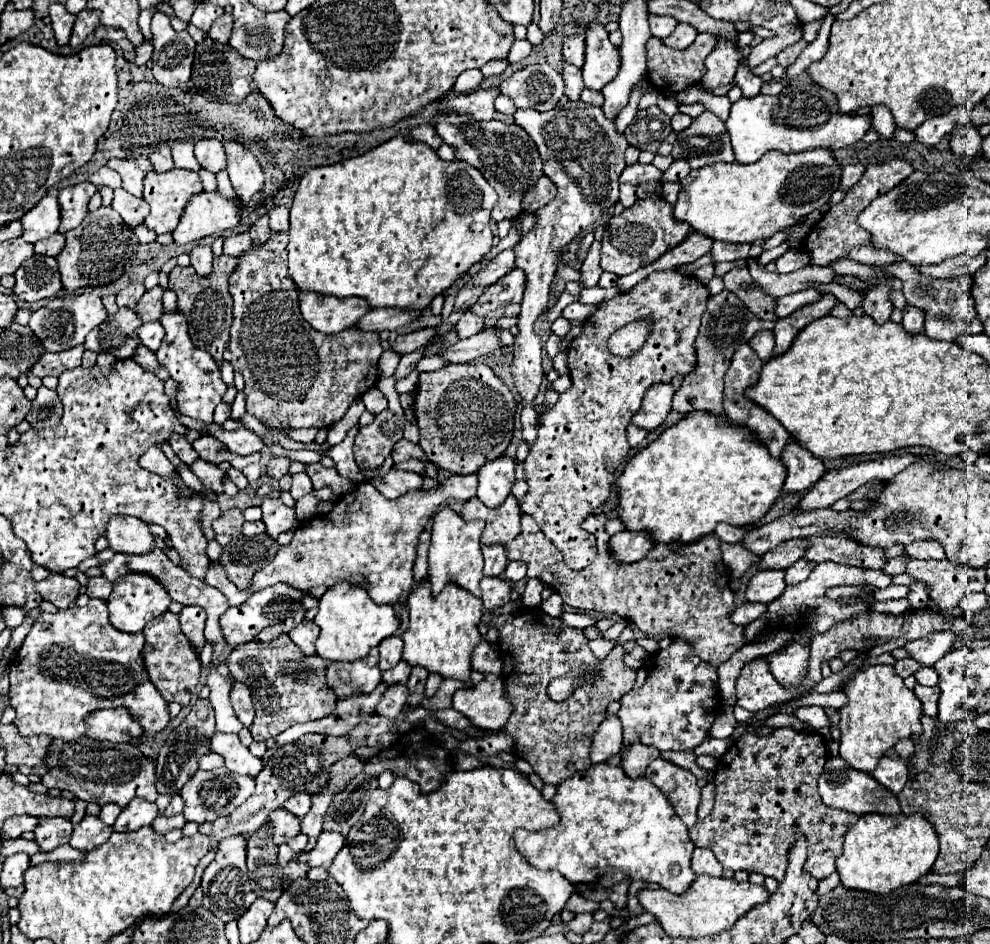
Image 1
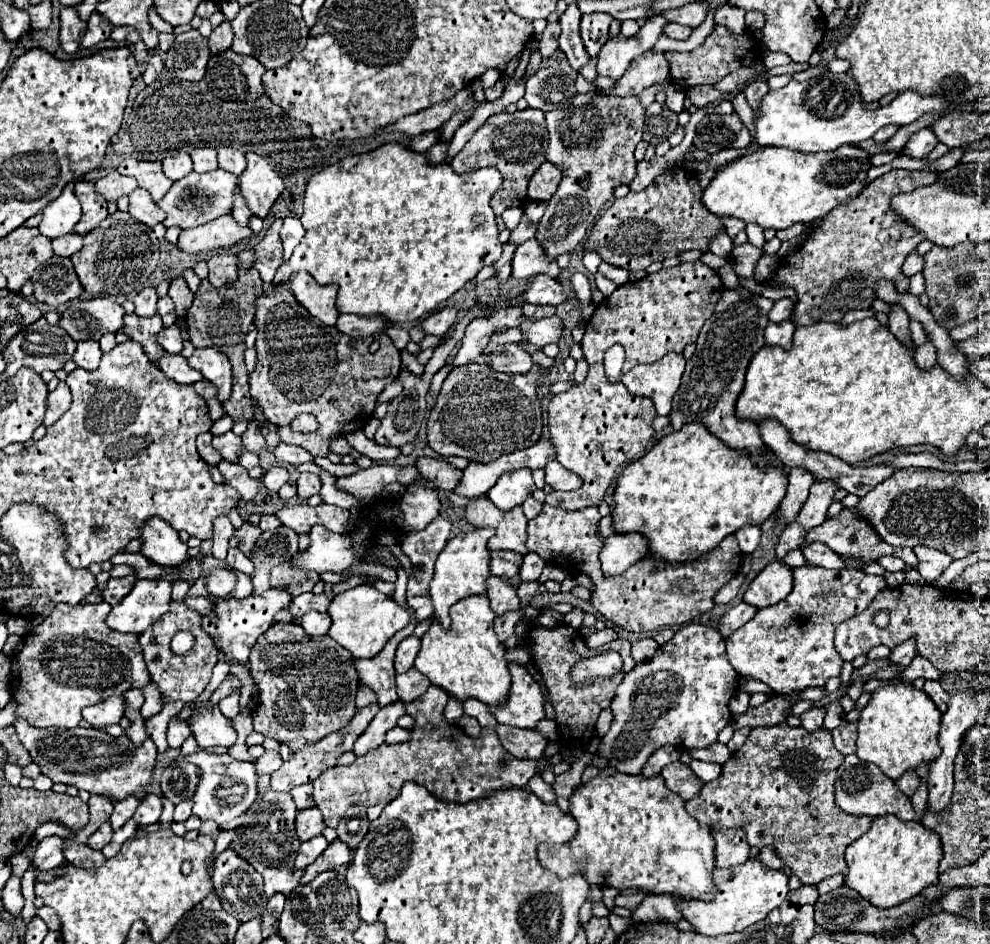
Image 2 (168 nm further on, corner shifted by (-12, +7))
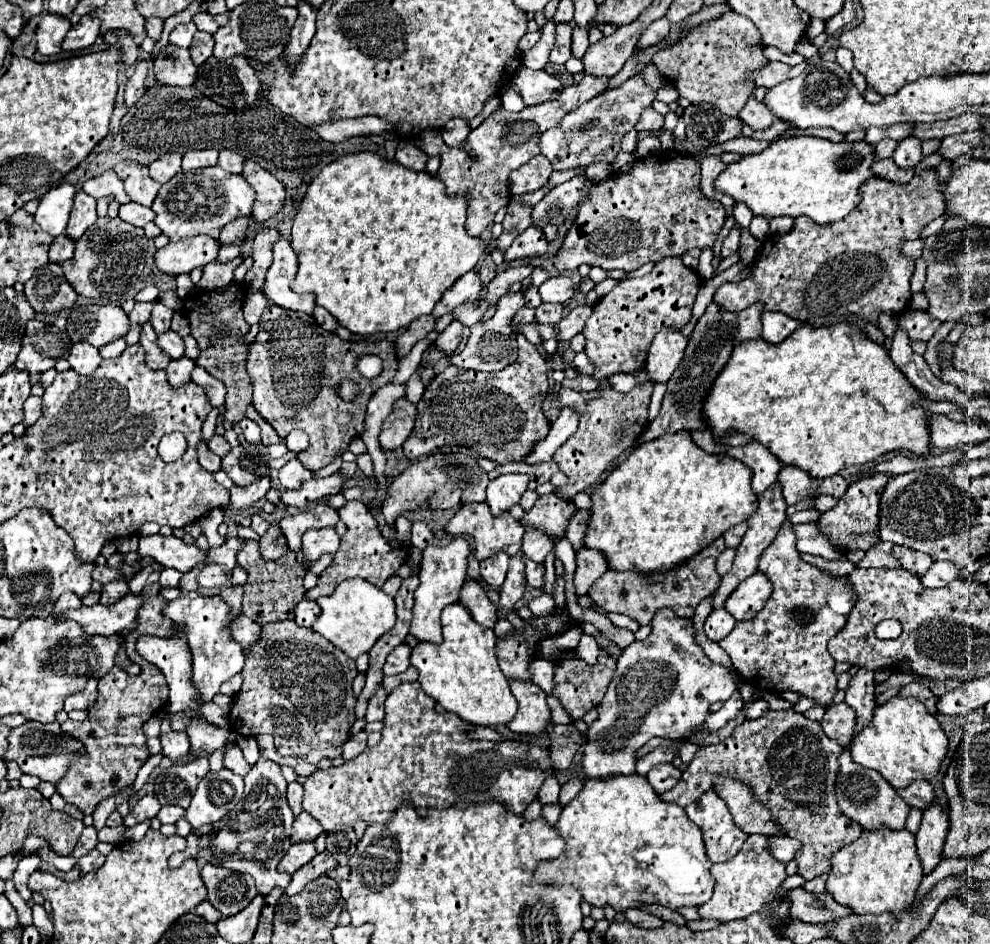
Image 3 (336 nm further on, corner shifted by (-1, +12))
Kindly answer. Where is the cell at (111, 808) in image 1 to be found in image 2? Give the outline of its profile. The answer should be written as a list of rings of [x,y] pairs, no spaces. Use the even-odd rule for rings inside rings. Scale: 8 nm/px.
[[[128,797],[128,799],[124,799],[124,801],[116,801],[116,803],[114,803],[114,813],[112,813],[112,817],[110,817],[110,825],[112,825],[114,829],[120,829],[120,827],[134,815],[138,803],[140,803],[140,801],[138,801],[136,797]]]

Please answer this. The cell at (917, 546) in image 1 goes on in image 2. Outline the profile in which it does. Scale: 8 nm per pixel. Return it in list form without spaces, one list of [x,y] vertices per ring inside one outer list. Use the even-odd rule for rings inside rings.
[[[916,545],[914,553],[920,559],[920,563],[918,563],[916,569],[920,571],[920,575],[926,581],[938,579],[942,575],[942,571],[954,561],[952,557],[948,557],[948,553],[938,551],[938,549],[930,549],[930,547],[924,547],[924,545]]]

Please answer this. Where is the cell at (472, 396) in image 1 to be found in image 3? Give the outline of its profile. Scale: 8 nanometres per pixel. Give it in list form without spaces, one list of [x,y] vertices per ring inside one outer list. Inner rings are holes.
[[[517,332],[517,344],[517,360],[501,372],[473,372],[447,366],[431,380],[417,404],[415,428],[403,444],[407,460],[427,456],[443,444],[457,444],[497,464],[521,462],[533,450],[533,444],[547,436],[549,420],[541,408],[549,392],[547,362],[521,332]]]

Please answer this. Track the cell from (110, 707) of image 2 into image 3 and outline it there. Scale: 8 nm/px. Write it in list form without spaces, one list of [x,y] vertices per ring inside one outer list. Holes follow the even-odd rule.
[[[89,680],[89,684],[81,692],[75,692],[73,696],[67,696],[65,698],[65,712],[89,708],[97,700],[97,682],[99,680]]]

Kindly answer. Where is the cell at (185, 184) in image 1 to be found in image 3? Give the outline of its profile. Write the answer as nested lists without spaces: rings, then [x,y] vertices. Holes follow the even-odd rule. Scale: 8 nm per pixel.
[[[211,166],[189,174],[177,174],[173,180],[161,186],[151,208],[155,212],[155,224],[173,242],[199,234],[207,234],[217,240],[225,224],[239,216],[251,216],[253,202],[255,190],[243,176],[229,174],[219,166]]]

